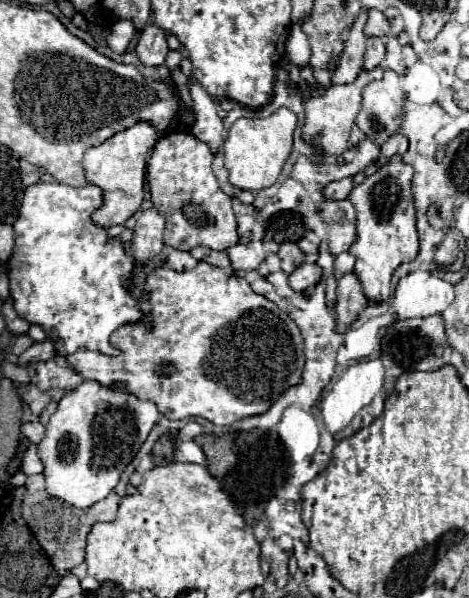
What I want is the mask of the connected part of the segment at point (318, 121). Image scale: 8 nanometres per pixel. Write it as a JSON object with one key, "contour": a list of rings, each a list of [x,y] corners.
{"contour":[[[377,67],[373,71],[361,69],[359,77],[353,83],[345,83],[345,85],[331,85],[325,93],[321,95],[311,95],[311,97],[303,97],[303,105],[305,105],[305,125],[303,125],[303,139],[305,143],[317,143],[319,139],[319,147],[325,155],[337,157],[345,151],[347,143],[349,143],[349,133],[351,127],[355,123],[355,117],[359,113],[361,107],[361,91],[367,83],[381,79],[383,77],[383,69]]]}

